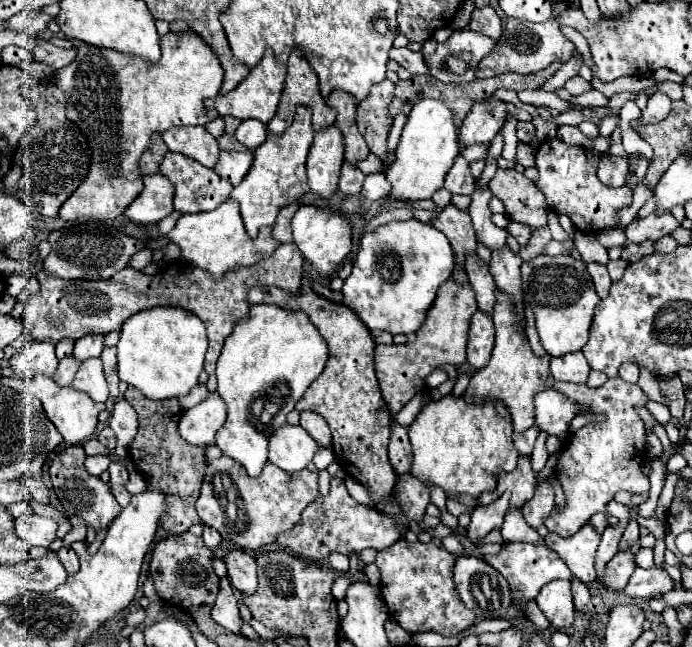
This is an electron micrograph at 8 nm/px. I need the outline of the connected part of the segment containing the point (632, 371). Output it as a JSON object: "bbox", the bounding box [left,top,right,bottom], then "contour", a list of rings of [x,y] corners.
{"bbox":[618,363,638,383],"contour":[[[622,363],[618,375],[628,381],[628,383],[636,383],[638,381],[638,367],[634,363]]]}

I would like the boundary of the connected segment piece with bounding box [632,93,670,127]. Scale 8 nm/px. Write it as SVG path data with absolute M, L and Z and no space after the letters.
M654 93L654 95L648 99L648 107L644 109L642 119L640 119L640 121L634 121L632 127L634 127L636 123L646 123L646 119L662 121L668 113L670 113L670 97L666 97L664 93Z

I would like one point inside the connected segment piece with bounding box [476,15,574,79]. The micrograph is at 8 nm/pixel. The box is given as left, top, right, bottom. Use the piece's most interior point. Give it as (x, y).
(524, 48)

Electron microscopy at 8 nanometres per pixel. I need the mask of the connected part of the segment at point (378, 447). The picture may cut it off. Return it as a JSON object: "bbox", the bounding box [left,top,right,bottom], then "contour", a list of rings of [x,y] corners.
{"bbox":[248,285,396,503],"contour":[[[302,285],[300,295],[290,295],[278,287],[252,287],[248,293],[248,305],[260,303],[272,303],[286,311],[306,313],[318,333],[324,337],[330,351],[326,367],[320,377],[306,389],[302,399],[296,403],[296,409],[322,415],[330,425],[332,449],[340,467],[348,471],[358,483],[362,483],[376,503],[380,499],[388,499],[396,485],[396,473],[388,461],[390,413],[374,373],[374,341],[370,329],[360,323],[350,307],[332,303],[316,295],[306,285]]]}

